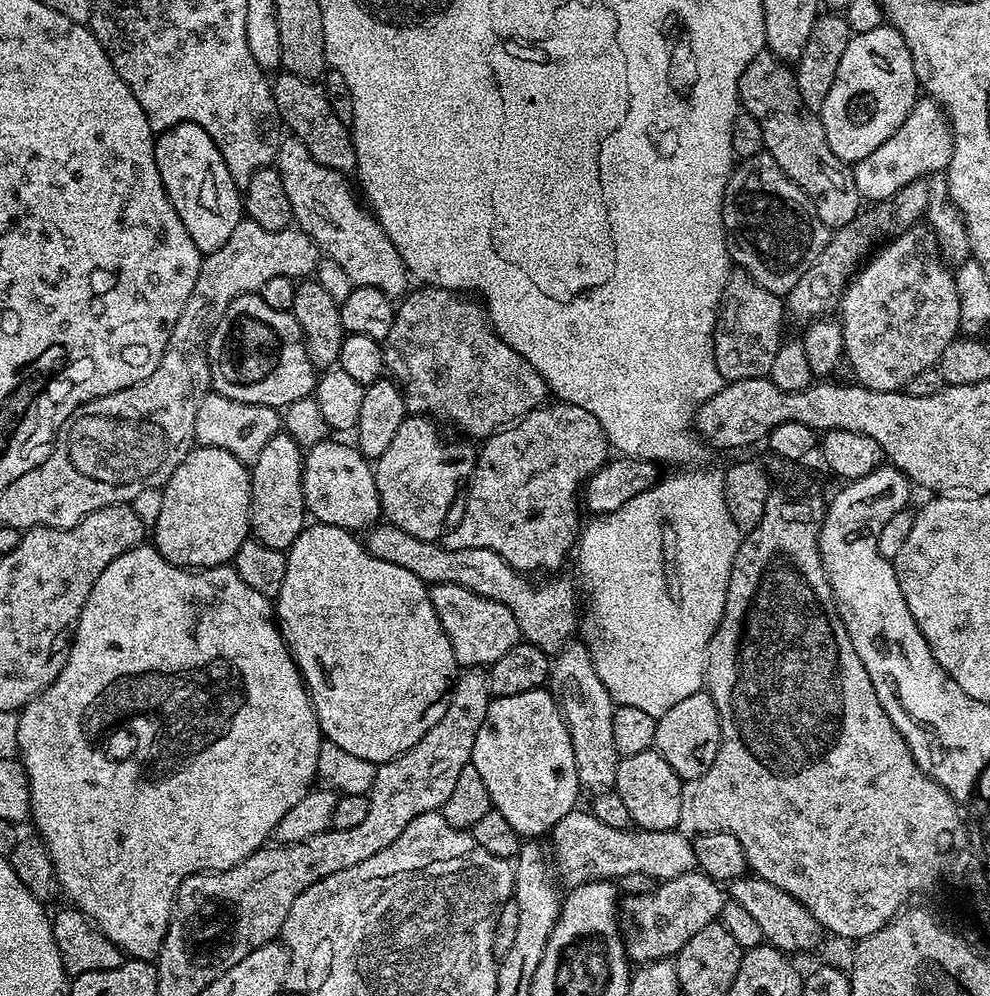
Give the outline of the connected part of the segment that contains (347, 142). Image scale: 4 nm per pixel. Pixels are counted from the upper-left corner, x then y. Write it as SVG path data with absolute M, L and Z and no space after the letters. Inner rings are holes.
M283 70L275 73L271 85L272 97L278 106L278 114L283 127L287 131L289 128L292 131L289 133L294 139L302 142L302 146L306 146L306 150L310 150L314 162L345 174L355 173L356 151L352 133L349 125L343 124L338 118L338 114L334 114L328 101L328 94L323 87L316 80L307 80L299 77L298 74Z

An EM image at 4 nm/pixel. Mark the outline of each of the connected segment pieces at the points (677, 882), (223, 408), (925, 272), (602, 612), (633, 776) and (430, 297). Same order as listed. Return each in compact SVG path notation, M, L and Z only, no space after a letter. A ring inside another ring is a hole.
M699 870L665 880L657 888L660 889L653 894L652 900L643 900L640 896L628 896L624 900L623 897L619 921L629 961L647 962L675 957L699 928L721 919L724 900L726 904L725 889Z
M209 391L198 406L198 418L194 418L195 443L205 448L217 448L234 454L244 465L251 465L262 454L266 442L281 431L282 416L277 409L268 404L247 404L234 402L234 398L219 396Z
M907 228L885 244L888 245L880 253L877 251L848 281L844 295L840 297L838 323L844 329L844 355L846 364L856 375L855 383L875 392L899 392L914 374L922 374L922 370L939 365L942 350L946 350L960 332L960 307L956 277L944 263L931 228Z
M692 468L689 472L676 472L673 476L665 475L663 479L657 482L652 488L647 488L642 494L638 494L634 498L630 498L630 502L626 502L619 508L617 512L609 512L603 517L604 525L599 528L598 525L592 524L583 529L578 537L578 552L580 548L580 572L584 575L584 588L588 591L588 600L592 605L589 606L588 612L592 615L592 624L596 629L593 630L593 640L590 640L590 651L592 654L592 665L596 667L598 678L602 678L602 682L606 686L608 693L612 695L613 701L617 705L625 704L626 706L638 706L638 710L643 710L645 714L650 714L659 718L662 714L666 714L666 710L670 710L670 706L682 702L682 698L690 698L690 694L701 691L705 687L704 667L706 666L706 654L710 646L710 638L714 638L714 630L718 626L718 622L724 613L726 606L726 590L730 582L730 570L734 566L734 558L740 549L742 533L738 525L734 522L734 518L730 518L730 510L726 510L726 502L724 501L724 477L719 471L715 472L712 468Z
M655 750L639 752L633 756L625 756L618 766L618 774L614 790L626 802L626 810L630 814L632 824L637 829L670 830L679 825L680 815L686 812L686 788L678 774Z
M420 286L417 292L409 291L399 301L390 334L386 334L382 341L384 366L404 393L409 413L440 422L449 420L452 424L461 424L479 438L487 438L541 407L550 393L538 370L534 370L534 366L530 366L530 362L526 362L526 358L522 358L522 354L518 354L518 350L510 347L492 328L485 309L475 299L467 298L472 299L450 288Z

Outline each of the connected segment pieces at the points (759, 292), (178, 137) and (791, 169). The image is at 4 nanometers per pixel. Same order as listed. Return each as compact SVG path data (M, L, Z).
M743 270L733 271L728 277L728 285L720 299L720 310L716 313L716 329L712 332L714 346L714 362L724 375L725 381L759 380L767 377L770 366L774 366L774 354L778 354L782 343L780 331L784 328L786 304L777 293L758 286Z
M175 124L155 137L156 165L162 186L186 226L186 234L194 238L194 246L207 254L226 246L226 238L234 234L234 226L242 219L242 192L234 182L226 162L210 134L197 124Z
M770 51L759 52L744 66L738 82L740 107L762 126L764 151L778 162L782 174L790 178L812 200L818 218L830 230L847 228L861 215L862 197L852 177L852 168L830 150L826 130L819 115L811 112L798 94L795 71Z

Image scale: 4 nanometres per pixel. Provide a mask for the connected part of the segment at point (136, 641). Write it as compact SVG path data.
M148 542L126 550L126 554L114 558L114 562L110 562L110 566L106 566L106 570L102 570L102 574L98 574L98 582L94 582L94 590L90 590L90 598L86 598L86 606L82 606L82 614L76 623L76 633L72 635L72 648L68 651L66 666L62 666L58 678L54 678L51 686L39 692L29 704L25 704L23 708L19 709L18 715L20 718L18 722L18 746L20 747L18 759L24 765L30 782L30 806L32 807L30 820L31 823L36 823L36 828L40 831L37 832L39 839L43 840L46 850L50 854L50 862L54 866L59 891L64 891L72 899L69 900L71 907L85 912L99 926L102 934L106 934L106 938L110 938L110 942L114 942L114 946L118 946L124 951L125 957L133 960L155 961L159 957L160 947L168 936L174 915L176 891L183 880L197 874L230 870L230 866L238 866L238 862L242 862L247 856L257 852L259 848L265 847L267 840L264 839L275 833L282 818L298 802L301 802L302 798L306 798L308 792L312 791L317 783L316 767L322 743L320 723L315 710L312 709L312 698L308 695L304 678L300 675L300 670L297 668L295 660L292 659L291 652L288 651L288 645L285 644L279 627L274 623L274 608L269 597L258 594L258 590L246 586L246 582L242 582L242 578L236 573L235 567L221 566L199 570L180 568L177 564L171 564L166 558L162 558L160 551Z

